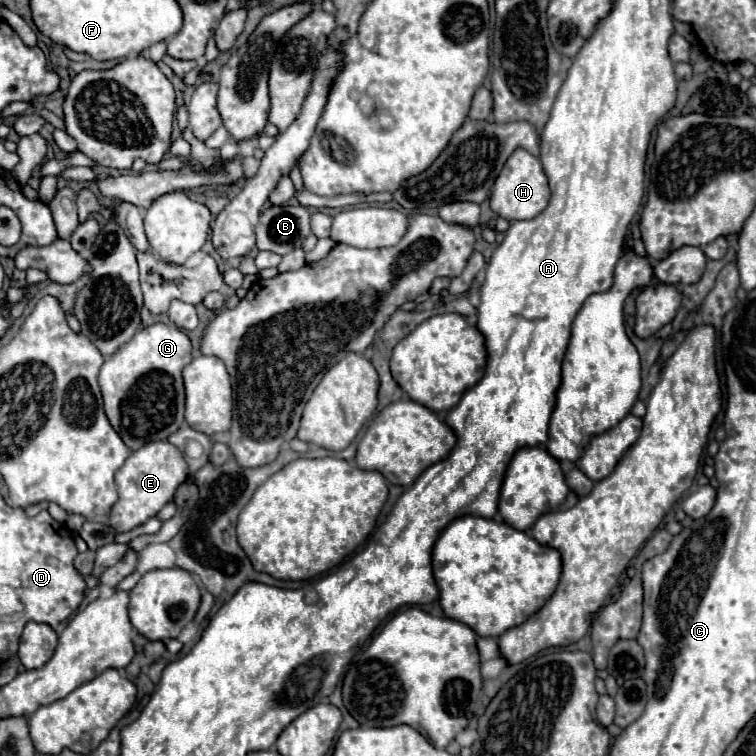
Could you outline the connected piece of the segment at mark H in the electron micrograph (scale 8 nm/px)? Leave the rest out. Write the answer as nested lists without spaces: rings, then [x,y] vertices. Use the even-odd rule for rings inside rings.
[[[517,148],[517,152],[513,152],[513,156],[505,162],[501,176],[497,176],[497,180],[493,184],[491,210],[509,222],[535,218],[537,214],[541,214],[545,210],[549,196],[551,196],[551,192],[549,192],[549,184],[547,184],[547,176],[543,172],[541,160],[537,156],[533,156],[531,152]]]

